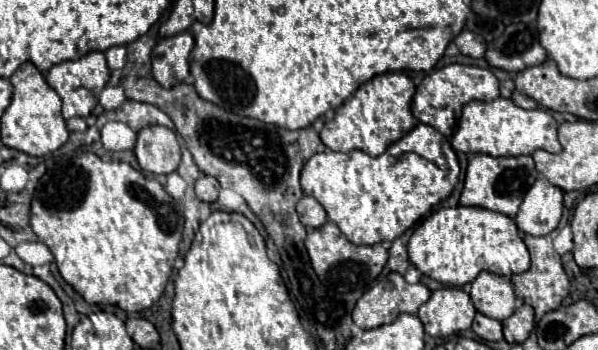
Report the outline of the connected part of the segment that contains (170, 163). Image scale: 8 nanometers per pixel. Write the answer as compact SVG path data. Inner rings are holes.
M150 125L138 133L138 141L134 147L136 159L146 173L172 173L180 163L180 145L168 127Z

